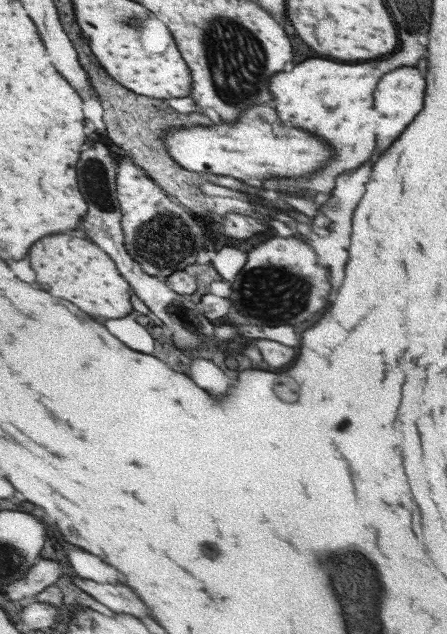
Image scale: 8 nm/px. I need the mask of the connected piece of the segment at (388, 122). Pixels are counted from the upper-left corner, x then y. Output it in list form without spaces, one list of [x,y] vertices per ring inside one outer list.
[[[413,66],[396,68],[380,78],[380,86],[374,92],[374,108],[382,114],[378,122],[378,148],[376,154],[372,154],[372,164],[376,164],[386,150],[394,144],[394,140],[404,132],[404,128],[414,122],[422,110],[424,110],[424,96],[426,96],[426,78],[424,74]]]

